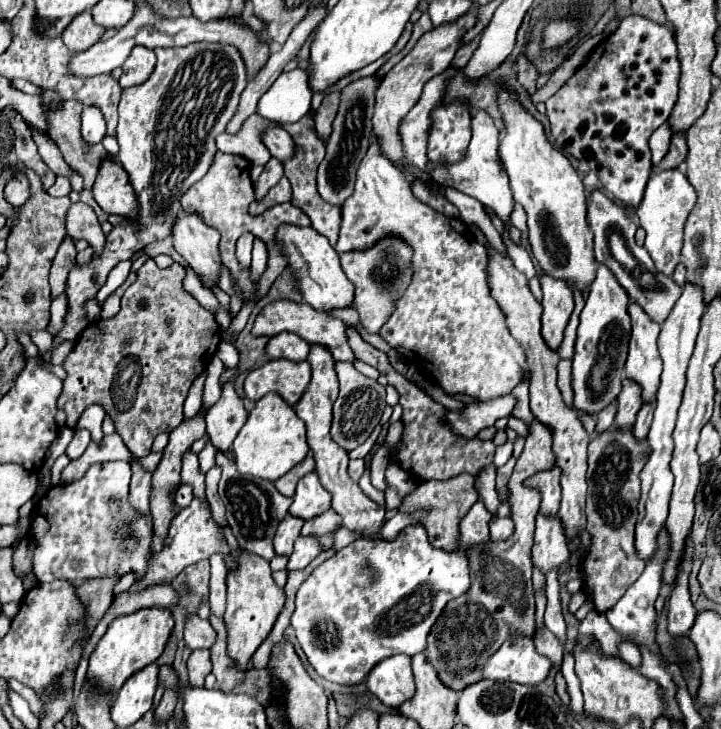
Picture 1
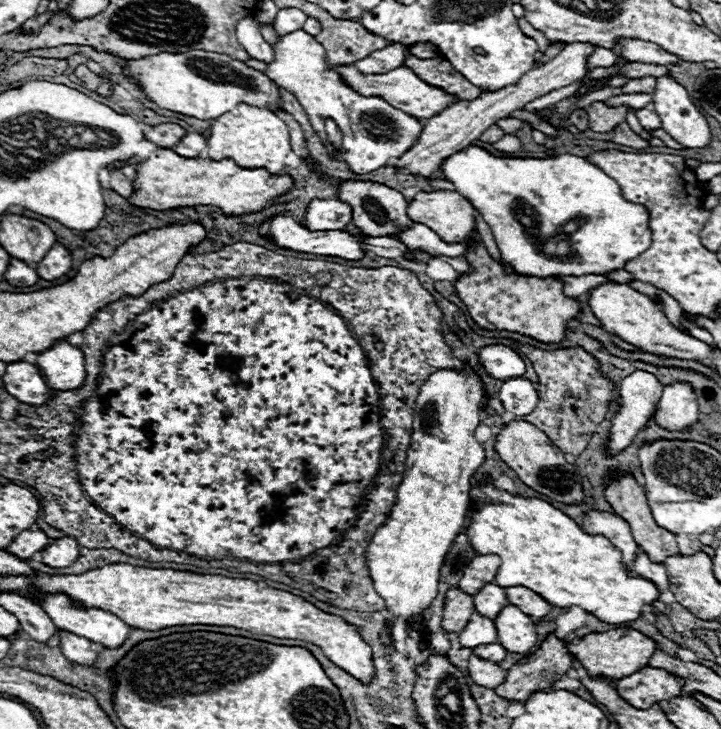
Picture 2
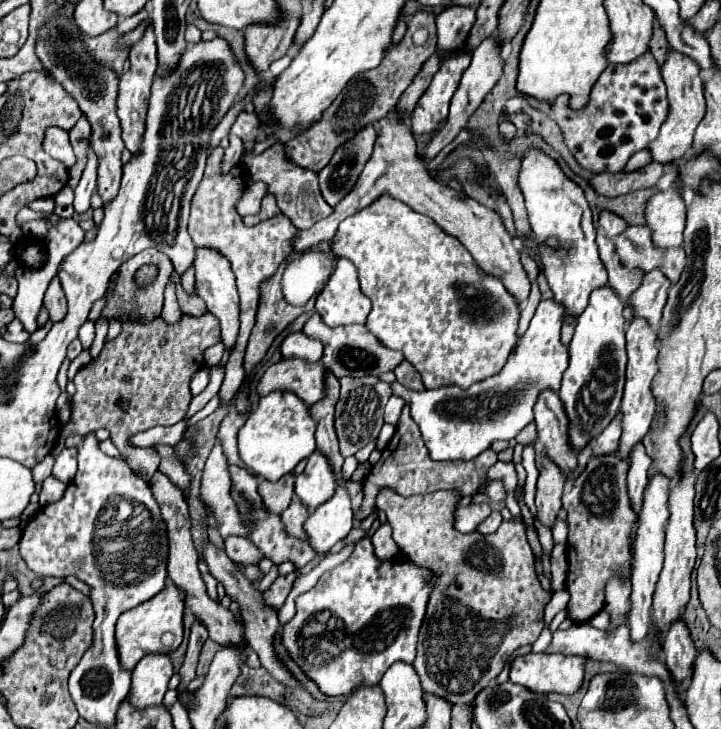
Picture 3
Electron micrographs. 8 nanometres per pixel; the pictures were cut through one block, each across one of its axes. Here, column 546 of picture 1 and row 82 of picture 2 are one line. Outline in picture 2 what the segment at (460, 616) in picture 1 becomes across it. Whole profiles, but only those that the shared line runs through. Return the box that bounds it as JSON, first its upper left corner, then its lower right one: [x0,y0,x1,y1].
[404,54,482,100]

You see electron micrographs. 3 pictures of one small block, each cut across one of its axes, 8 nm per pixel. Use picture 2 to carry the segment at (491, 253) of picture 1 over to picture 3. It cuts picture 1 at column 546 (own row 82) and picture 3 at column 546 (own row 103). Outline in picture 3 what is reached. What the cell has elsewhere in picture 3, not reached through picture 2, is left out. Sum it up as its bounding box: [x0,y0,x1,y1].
[534,390,578,480]

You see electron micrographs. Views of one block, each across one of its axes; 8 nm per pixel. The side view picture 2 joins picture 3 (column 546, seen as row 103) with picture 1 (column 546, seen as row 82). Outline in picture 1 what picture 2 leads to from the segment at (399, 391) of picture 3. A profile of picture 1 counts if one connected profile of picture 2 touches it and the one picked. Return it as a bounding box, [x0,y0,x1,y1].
[540,274,574,352]

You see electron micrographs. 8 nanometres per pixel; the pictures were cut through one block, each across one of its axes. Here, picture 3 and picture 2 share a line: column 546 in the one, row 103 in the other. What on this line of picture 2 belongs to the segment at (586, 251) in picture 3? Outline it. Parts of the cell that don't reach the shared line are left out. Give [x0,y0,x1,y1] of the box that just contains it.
[126,50,282,120]

